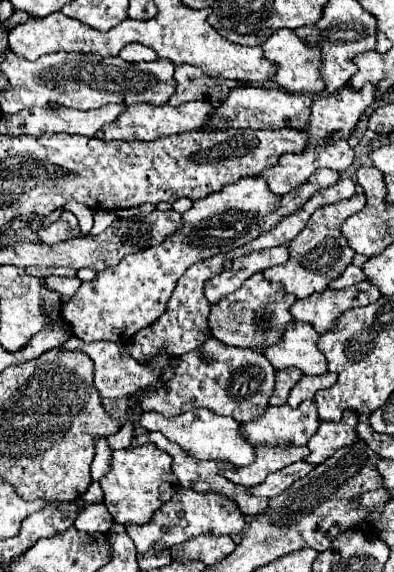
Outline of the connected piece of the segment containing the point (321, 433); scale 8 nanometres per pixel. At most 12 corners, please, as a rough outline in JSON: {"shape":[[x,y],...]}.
{"shape":[[358,415],[322,421],[308,441],[306,461],[320,465],[356,441]]}

